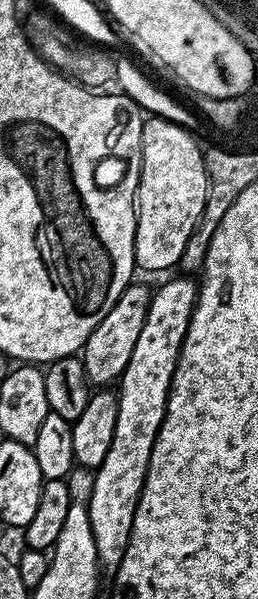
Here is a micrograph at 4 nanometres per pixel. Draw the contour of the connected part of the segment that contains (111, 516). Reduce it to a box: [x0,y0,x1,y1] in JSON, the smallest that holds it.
[86,277,197,576]

